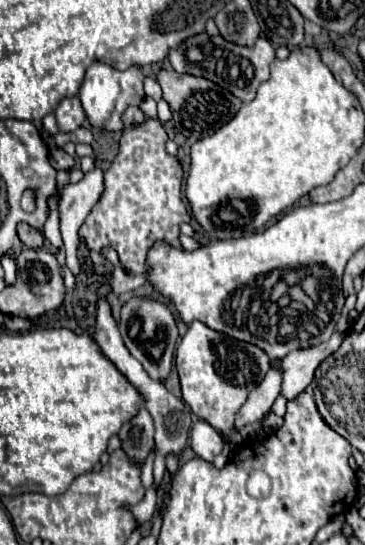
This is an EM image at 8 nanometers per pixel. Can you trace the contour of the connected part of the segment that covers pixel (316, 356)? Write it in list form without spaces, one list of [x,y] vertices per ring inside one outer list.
[[[333,333],[329,341],[317,345],[317,347],[309,347],[309,349],[299,349],[289,353],[283,361],[281,361],[281,373],[283,373],[283,383],[281,383],[281,395],[287,401],[297,399],[303,391],[307,391],[307,387],[311,385],[313,373],[319,367],[319,363],[329,357],[345,339],[345,335],[341,333]]]

